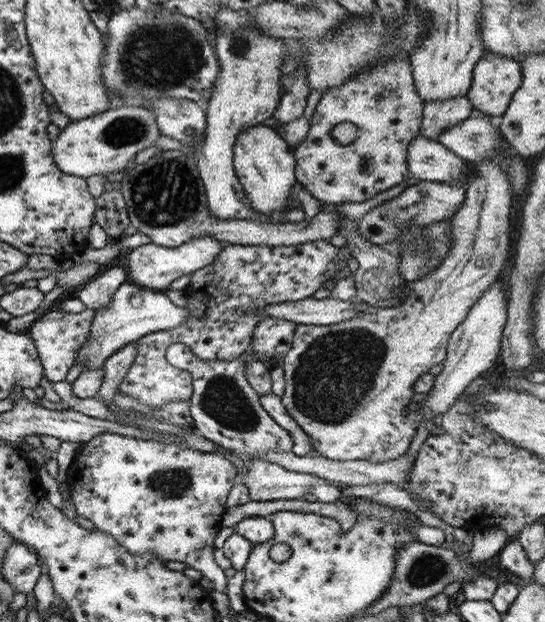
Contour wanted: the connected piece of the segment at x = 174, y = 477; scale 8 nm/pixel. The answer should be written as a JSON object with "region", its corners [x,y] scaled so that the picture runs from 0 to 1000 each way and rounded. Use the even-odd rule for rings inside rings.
{"region":[[[182,695],[182,698],[167,703],[163,709],[150,711],[147,722],[138,730],[132,743],[132,754],[121,762],[121,780],[125,781],[125,793],[128,802],[138,815],[138,825],[163,834],[174,850],[204,860],[213,868],[213,873],[222,876],[222,881],[244,892],[262,892],[264,889],[281,889],[290,899],[301,904],[325,902],[339,907],[341,913],[354,913],[369,920],[369,926],[387,934],[389,950],[411,953],[417,937],[417,929],[411,928],[409,916],[406,916],[394,905],[389,895],[393,865],[406,846],[406,826],[415,820],[413,809],[418,789],[426,785],[428,767],[431,767],[431,749],[413,738],[411,733],[398,728],[376,728],[347,720],[321,719],[317,714],[303,714],[292,707],[264,707],[226,701],[211,695]]]}

